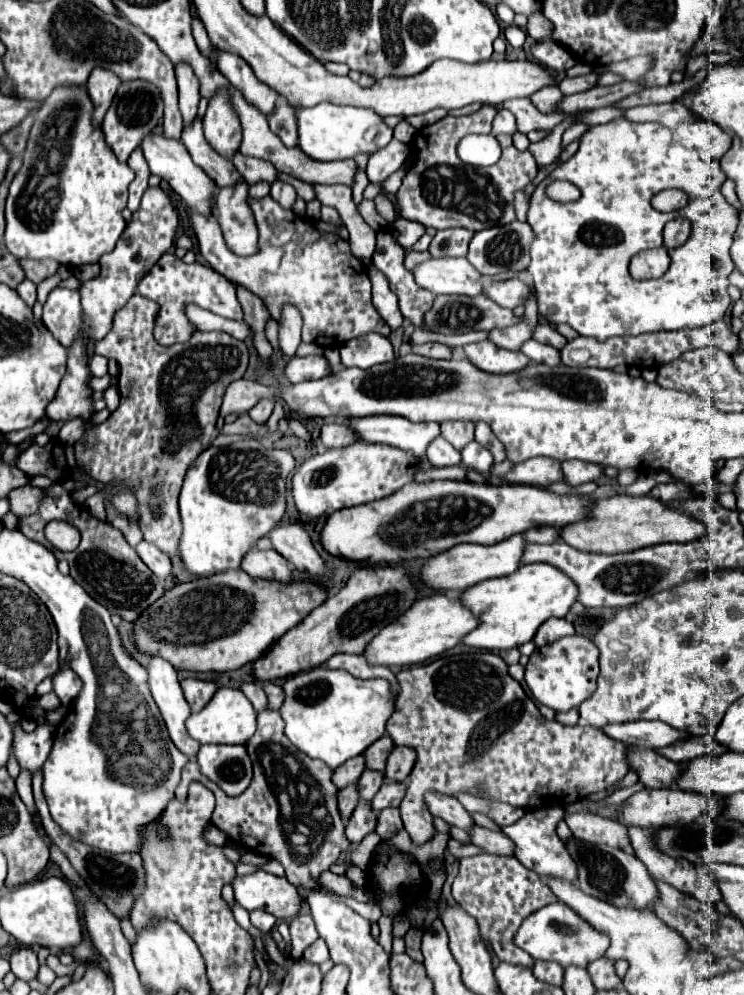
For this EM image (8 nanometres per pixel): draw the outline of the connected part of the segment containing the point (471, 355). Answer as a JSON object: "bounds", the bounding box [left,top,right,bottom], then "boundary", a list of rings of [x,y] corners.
{"bounds":[464,340,530,374],"boundary":[[[490,340],[466,344],[464,352],[474,366],[478,366],[484,372],[492,372],[492,374],[516,372],[516,370],[524,368],[526,364],[530,364],[530,360],[522,352],[498,348]]]}

